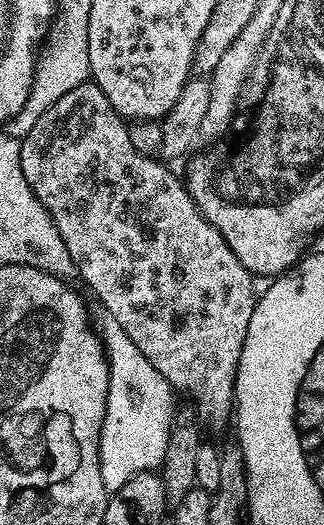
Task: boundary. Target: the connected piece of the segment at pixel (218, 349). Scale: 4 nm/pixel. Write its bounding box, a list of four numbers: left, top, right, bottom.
[20,79,258,429]

